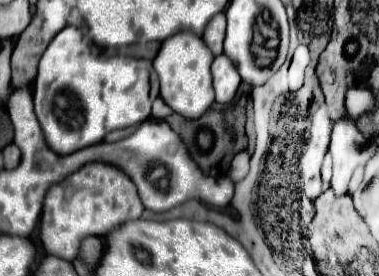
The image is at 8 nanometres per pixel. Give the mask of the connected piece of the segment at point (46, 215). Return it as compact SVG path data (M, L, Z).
M88 162L68 174L60 184L52 184L42 202L40 238L48 254L64 260L74 260L80 244L88 236L106 236L124 222L140 218L144 212L132 180L116 166L106 162Z

